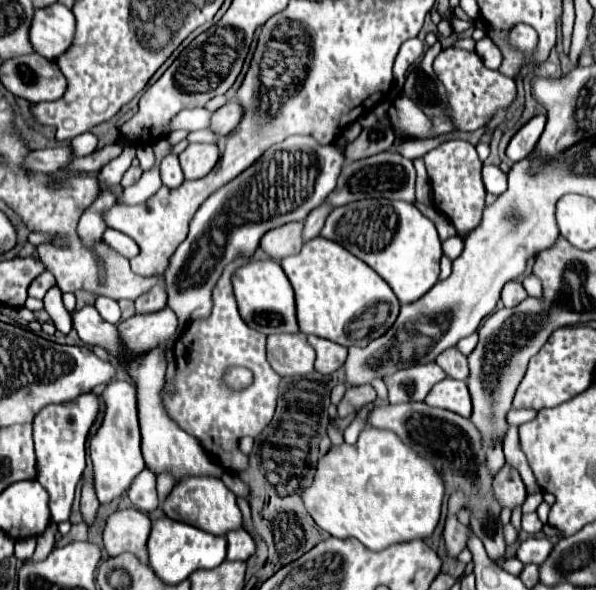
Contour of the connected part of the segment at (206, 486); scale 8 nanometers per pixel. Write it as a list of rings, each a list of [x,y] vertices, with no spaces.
[[[200,475],[200,479],[186,479],[184,483],[176,483],[170,495],[164,499],[162,511],[174,521],[190,523],[212,535],[226,535],[228,531],[242,527],[242,513],[238,509],[236,495],[218,477],[210,475]]]

